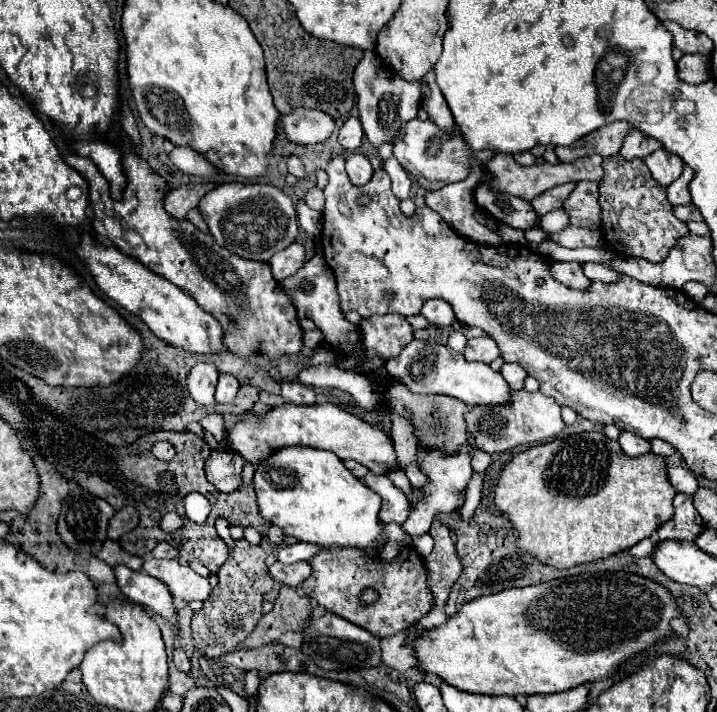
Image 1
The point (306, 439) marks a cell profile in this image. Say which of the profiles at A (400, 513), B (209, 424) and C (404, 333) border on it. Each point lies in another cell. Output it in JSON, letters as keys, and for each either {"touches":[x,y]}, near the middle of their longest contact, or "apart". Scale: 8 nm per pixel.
{"A":{"touches":[376,473]},"B":{"touches":[224,431]},"C":"apart"}

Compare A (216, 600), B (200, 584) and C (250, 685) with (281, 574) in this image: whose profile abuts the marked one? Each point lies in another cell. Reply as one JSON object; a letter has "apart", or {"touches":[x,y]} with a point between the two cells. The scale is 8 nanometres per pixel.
{"A":{"touches":[273,577]},"B":"apart","C":"apart"}

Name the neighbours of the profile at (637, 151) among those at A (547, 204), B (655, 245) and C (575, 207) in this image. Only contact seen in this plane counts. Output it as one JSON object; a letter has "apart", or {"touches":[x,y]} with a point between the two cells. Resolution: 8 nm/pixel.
{"A":"apart","B":{"touches":[629,159]},"C":"apart"}

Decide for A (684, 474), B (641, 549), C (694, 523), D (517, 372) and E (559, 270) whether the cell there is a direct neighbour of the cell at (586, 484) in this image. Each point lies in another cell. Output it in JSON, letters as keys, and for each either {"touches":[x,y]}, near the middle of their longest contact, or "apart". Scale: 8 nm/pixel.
{"A":{"touches":[669,480]},"B":{"touches":[639,541]},"C":{"touches":[671,516]},"D":"apart","E":"apart"}

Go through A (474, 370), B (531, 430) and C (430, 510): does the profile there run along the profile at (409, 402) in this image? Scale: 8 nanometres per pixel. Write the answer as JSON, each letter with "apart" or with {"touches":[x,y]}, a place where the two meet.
{"A":{"touches":[431,394]},"B":{"touches":[465,424]},"C":{"touches":[441,450]}}

